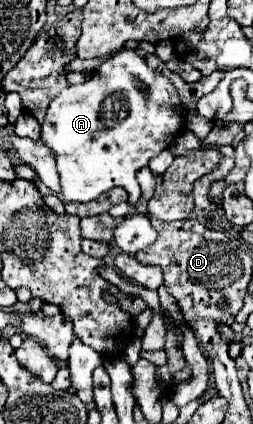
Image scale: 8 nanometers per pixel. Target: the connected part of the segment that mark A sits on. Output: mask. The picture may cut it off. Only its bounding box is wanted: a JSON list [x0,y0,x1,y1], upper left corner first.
[41,49,185,255]

